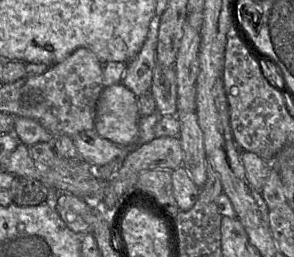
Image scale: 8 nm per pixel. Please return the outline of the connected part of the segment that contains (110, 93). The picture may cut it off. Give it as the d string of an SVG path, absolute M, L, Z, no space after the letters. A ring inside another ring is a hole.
M123 83L104 87L96 105L94 129L104 139L127 147L139 136L138 97Z

